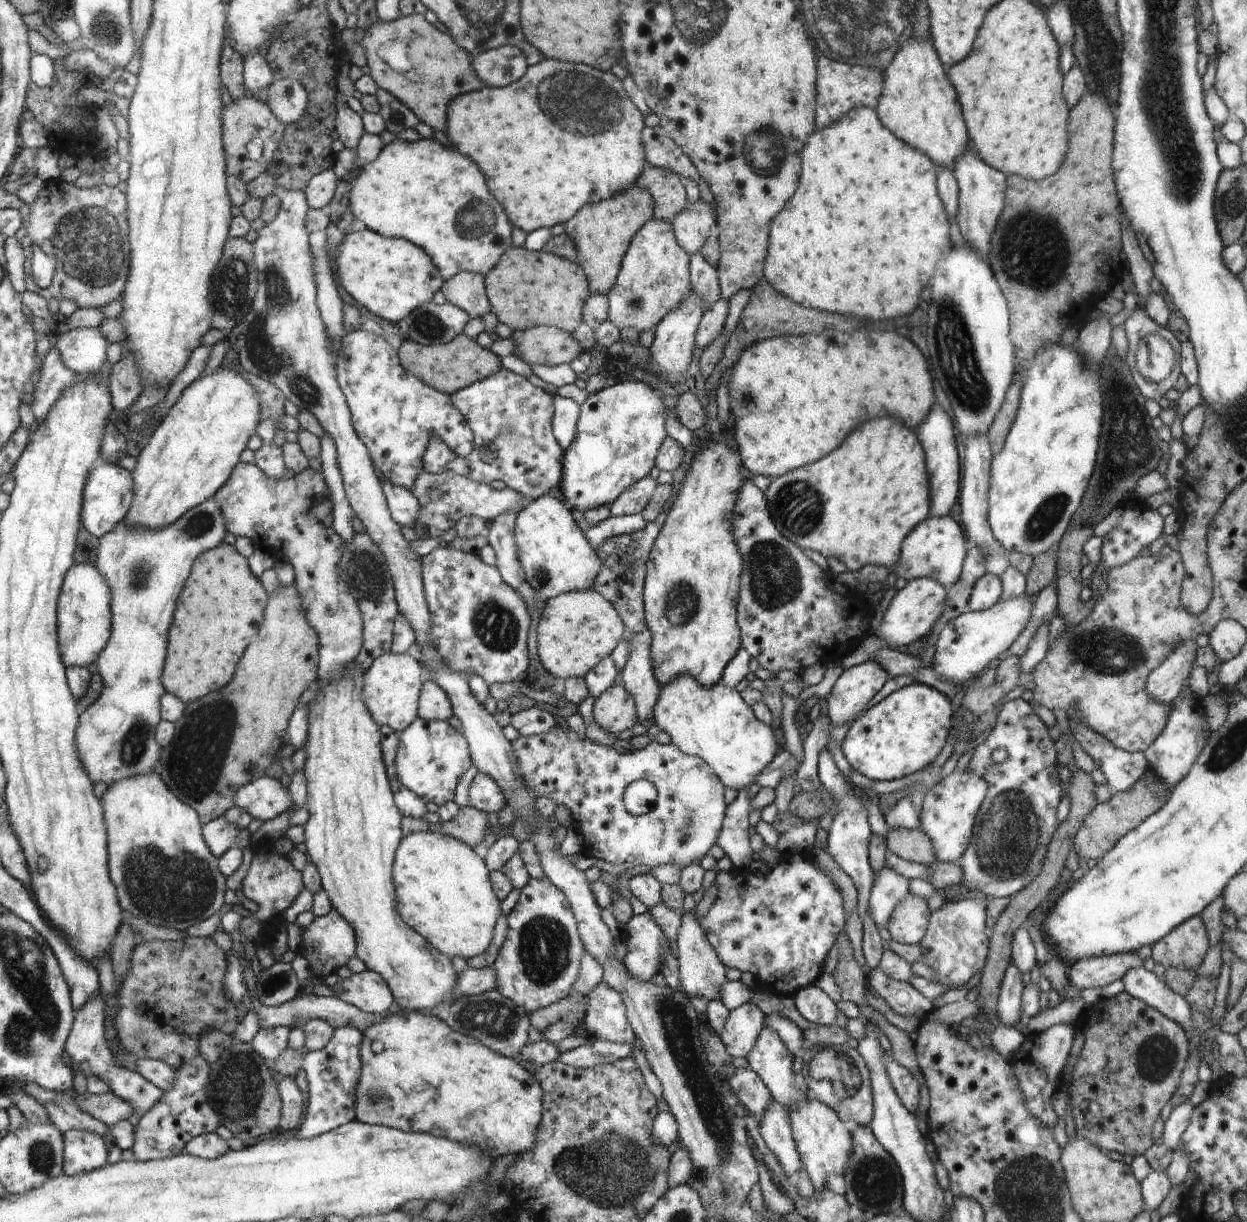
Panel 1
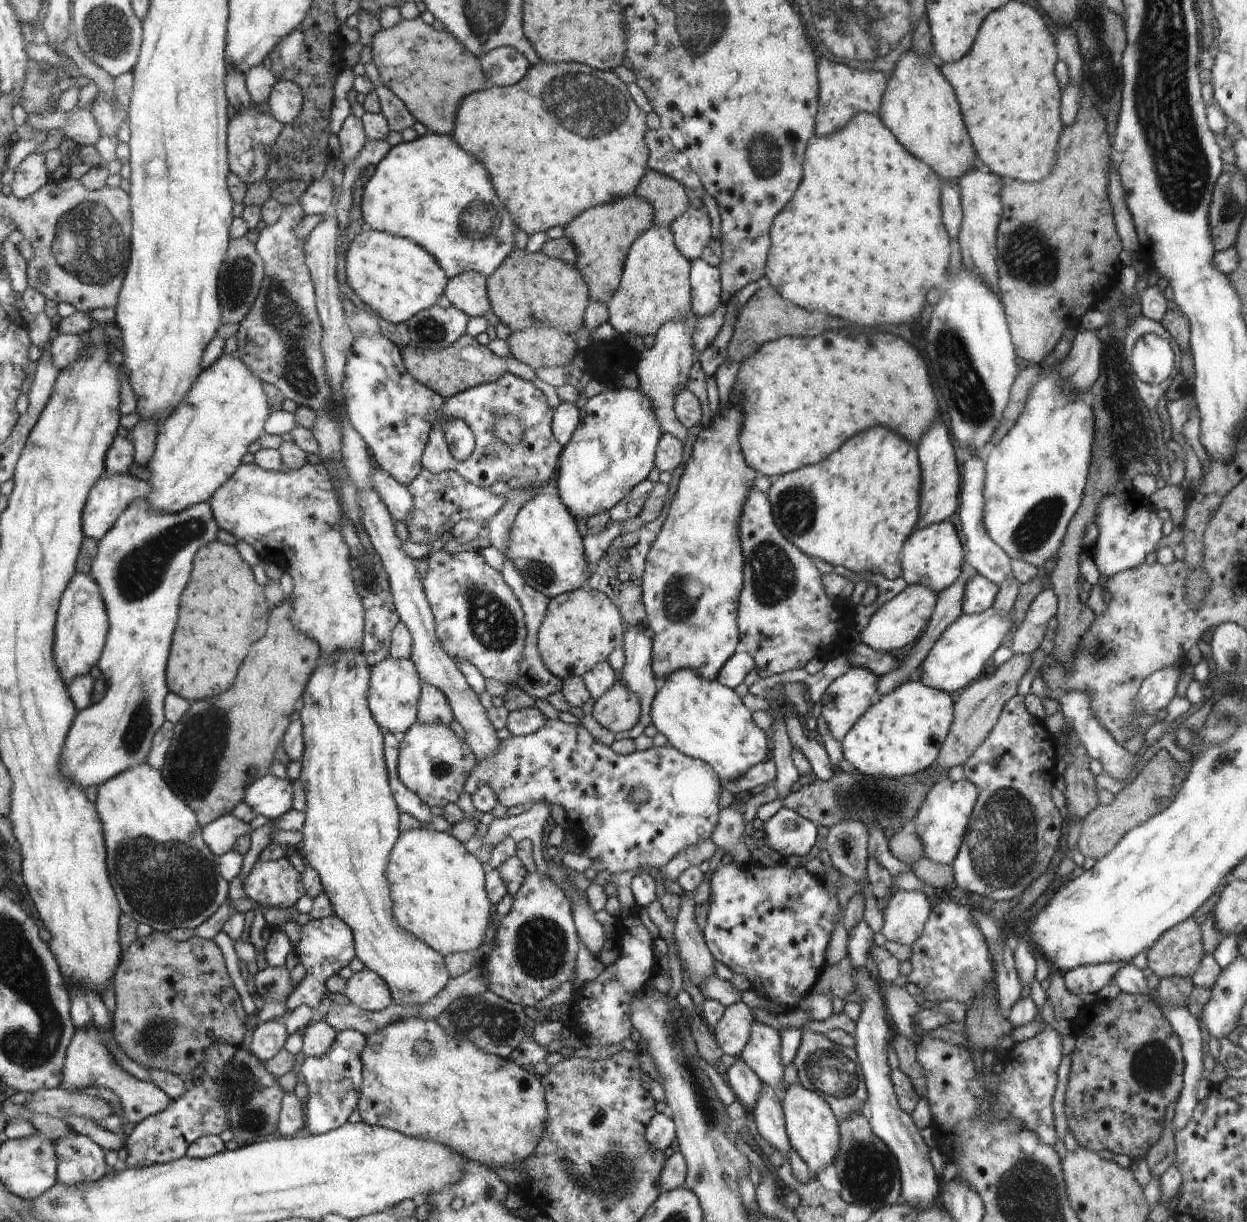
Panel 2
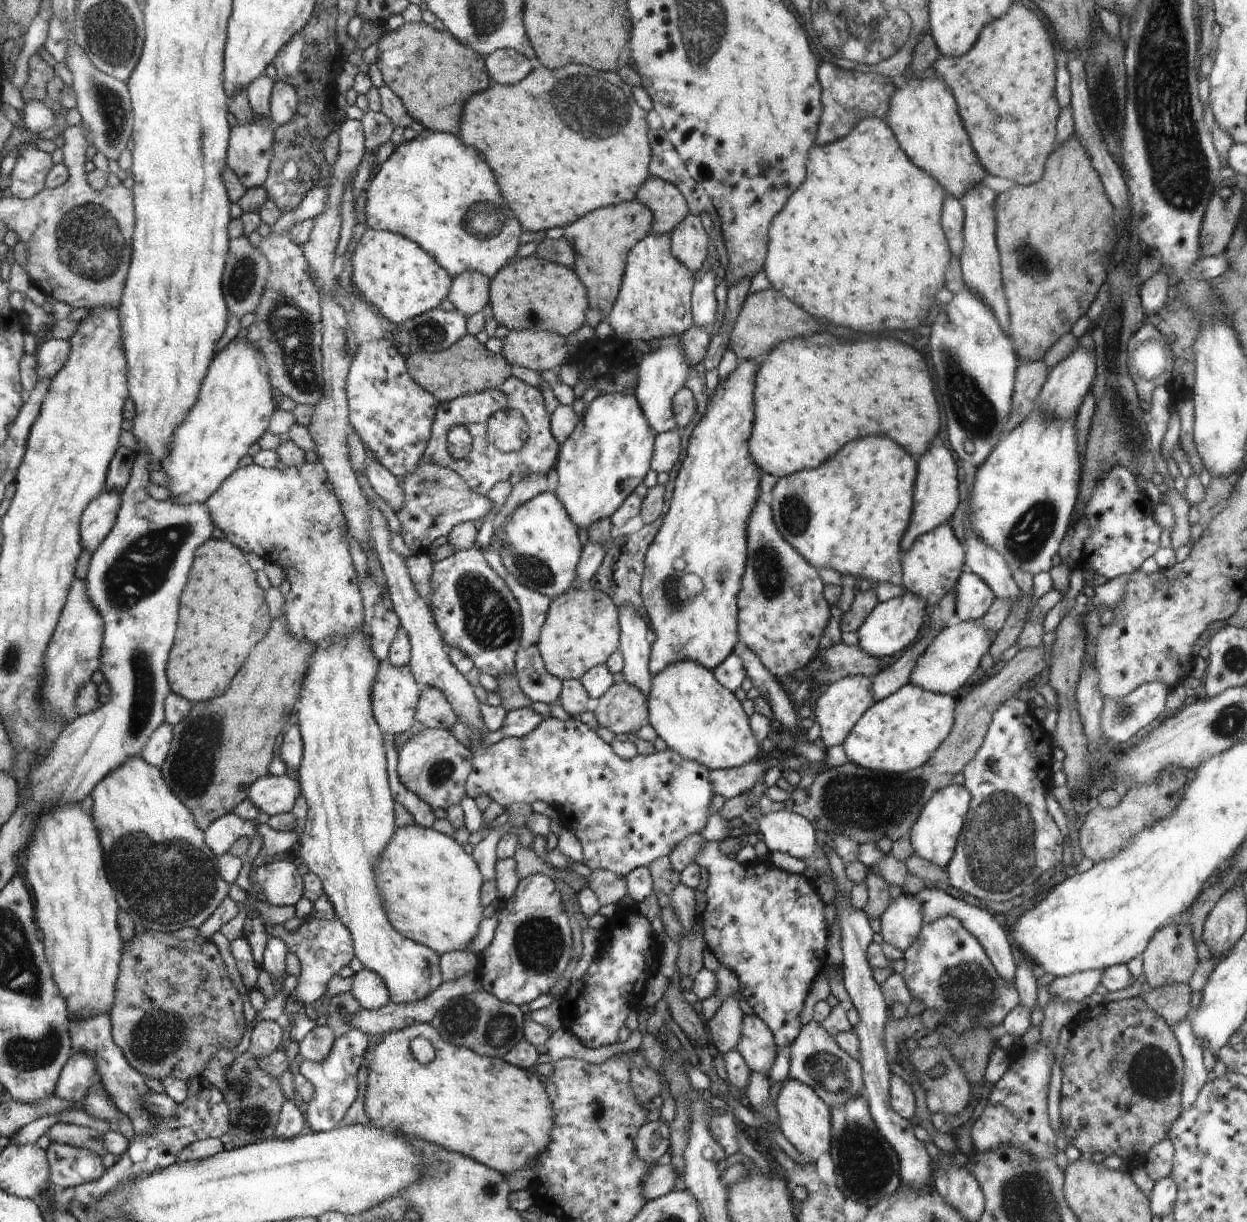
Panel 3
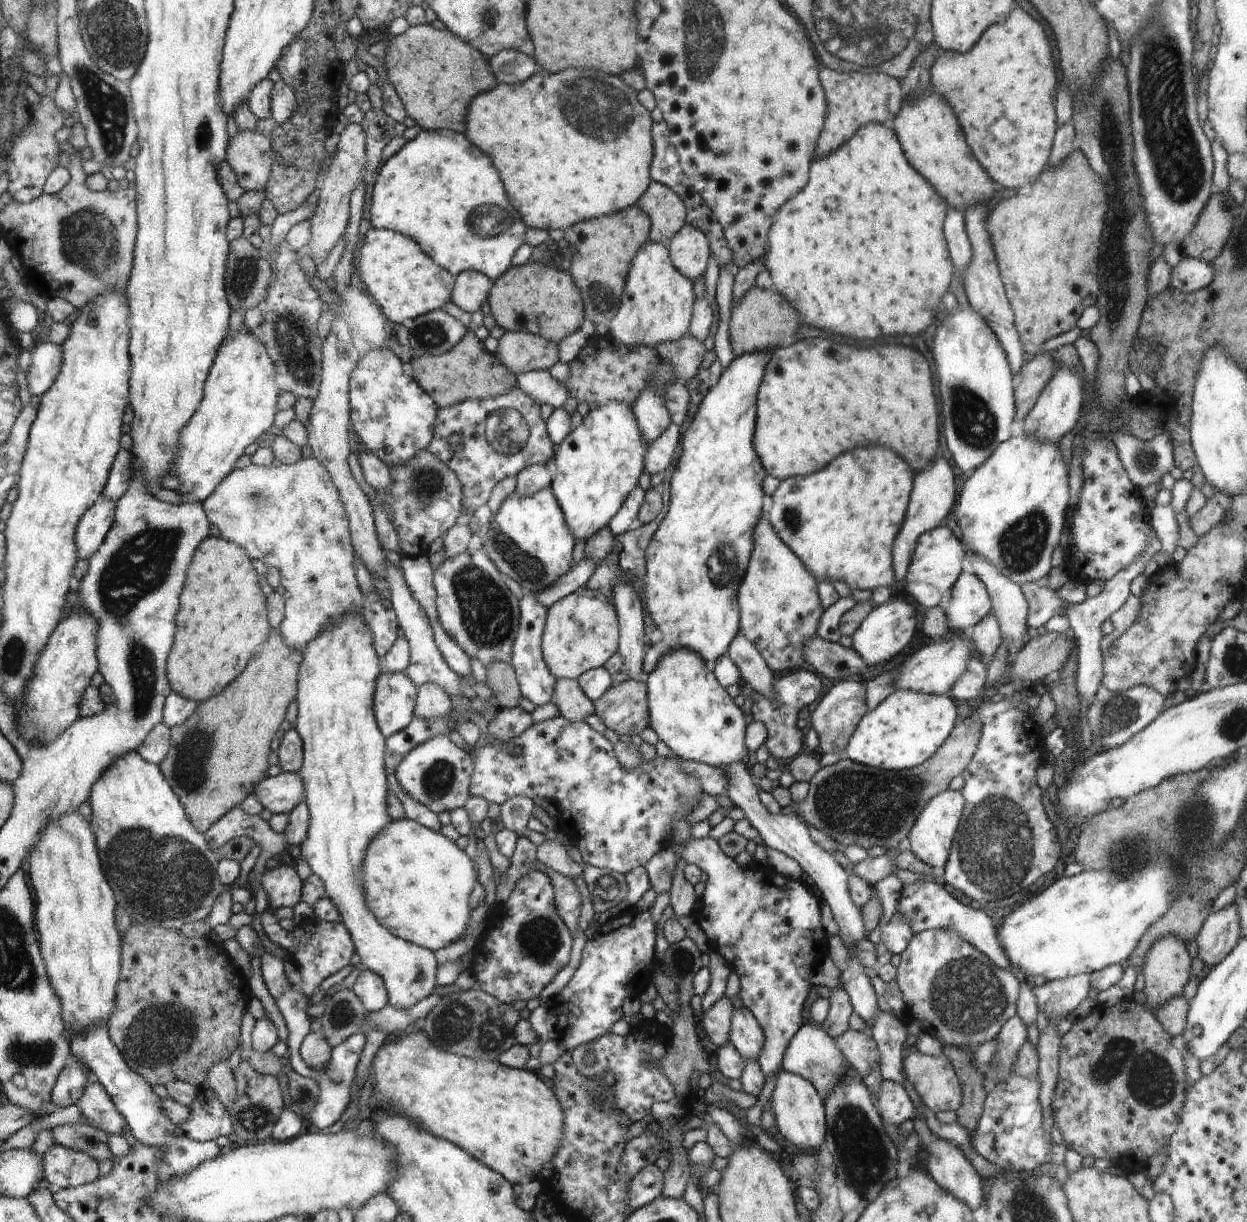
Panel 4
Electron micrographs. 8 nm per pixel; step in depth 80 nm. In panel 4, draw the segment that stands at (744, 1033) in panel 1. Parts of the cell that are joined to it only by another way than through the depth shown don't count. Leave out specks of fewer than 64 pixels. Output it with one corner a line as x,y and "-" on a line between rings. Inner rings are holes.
724,996
716,1000
707,1011
703,1011
702,1026
717,1047
726,1045
730,1041
734,1010
729,998

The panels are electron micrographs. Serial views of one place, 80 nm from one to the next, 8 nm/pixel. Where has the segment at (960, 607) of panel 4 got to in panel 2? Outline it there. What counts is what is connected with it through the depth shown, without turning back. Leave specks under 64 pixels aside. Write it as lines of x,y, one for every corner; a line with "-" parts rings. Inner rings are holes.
978,573
967,580
962,603
963,614
978,614
991,608
999,594
999,586

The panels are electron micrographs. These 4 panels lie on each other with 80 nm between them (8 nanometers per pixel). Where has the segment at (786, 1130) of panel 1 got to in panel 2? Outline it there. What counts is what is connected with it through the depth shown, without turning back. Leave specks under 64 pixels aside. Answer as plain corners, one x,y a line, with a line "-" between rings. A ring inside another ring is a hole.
763,1083
762,1096
752,1110
752,1115
762,1138
789,1160
787,1154
791,1144
786,1132
780,1095
768,1083

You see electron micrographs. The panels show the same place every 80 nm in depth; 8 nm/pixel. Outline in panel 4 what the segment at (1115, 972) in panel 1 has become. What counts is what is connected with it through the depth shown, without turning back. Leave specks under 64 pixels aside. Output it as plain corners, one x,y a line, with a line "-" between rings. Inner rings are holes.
1074,975
1033,986
1039,1011
1050,1021
1065,1018
1088,996
1088,975

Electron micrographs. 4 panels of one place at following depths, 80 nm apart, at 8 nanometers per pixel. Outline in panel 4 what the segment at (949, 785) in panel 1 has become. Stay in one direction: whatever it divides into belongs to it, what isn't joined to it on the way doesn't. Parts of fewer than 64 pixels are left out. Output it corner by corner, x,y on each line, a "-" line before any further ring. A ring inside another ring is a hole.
945,790
927,802
919,820
915,822
915,828
911,830
911,837
908,839
909,849
922,862
931,866
934,876
943,874
965,806
966,798
961,791

